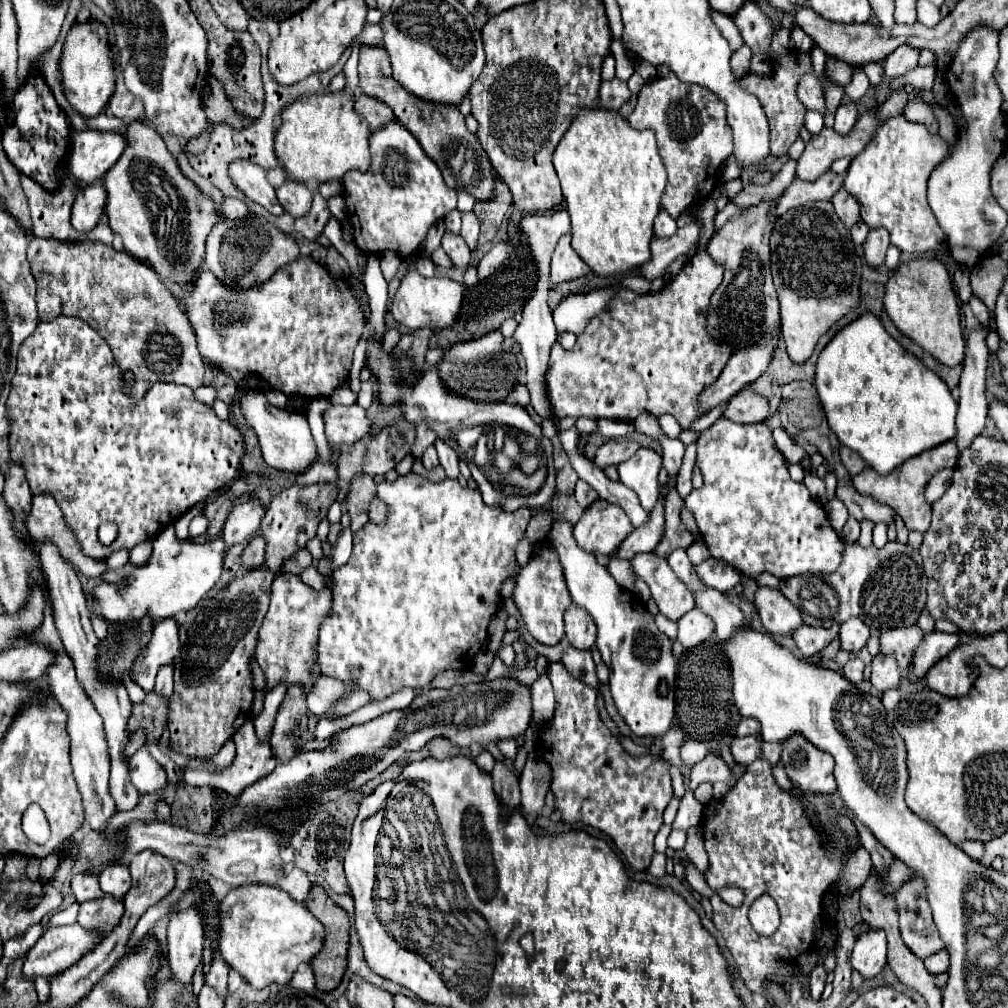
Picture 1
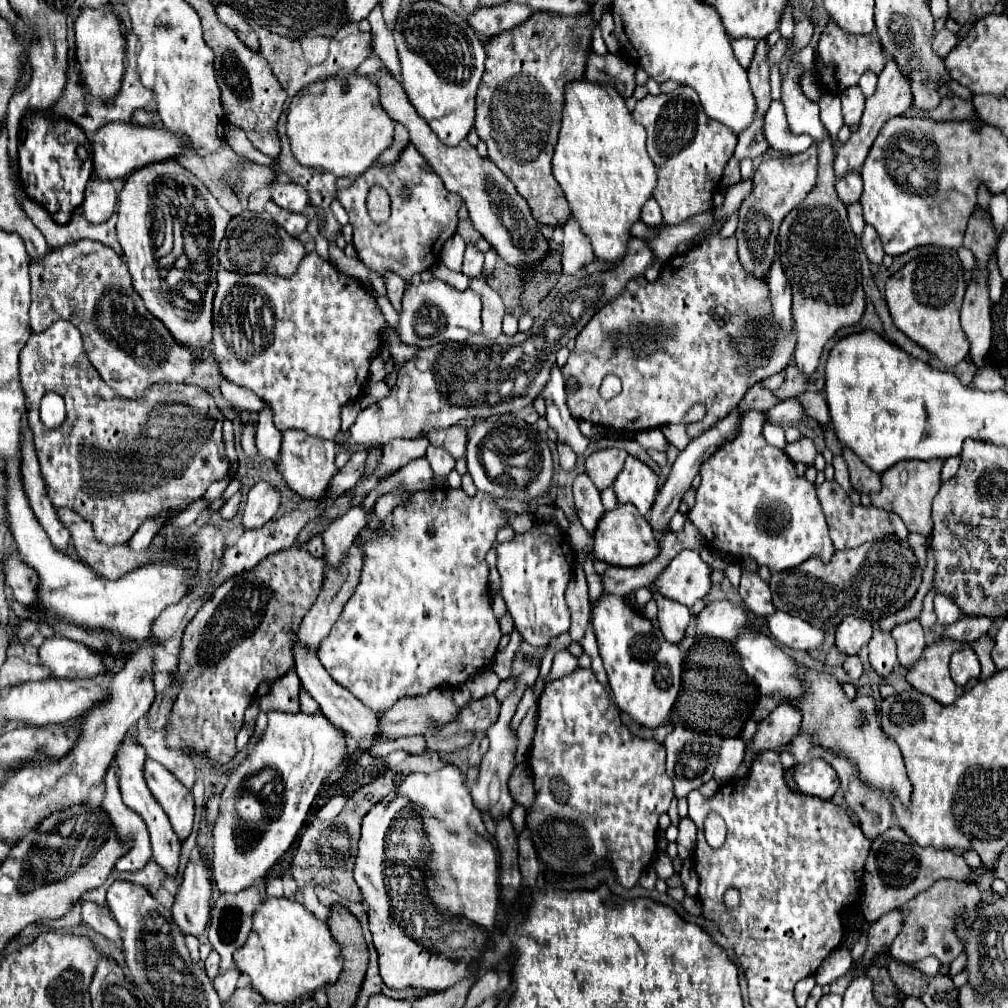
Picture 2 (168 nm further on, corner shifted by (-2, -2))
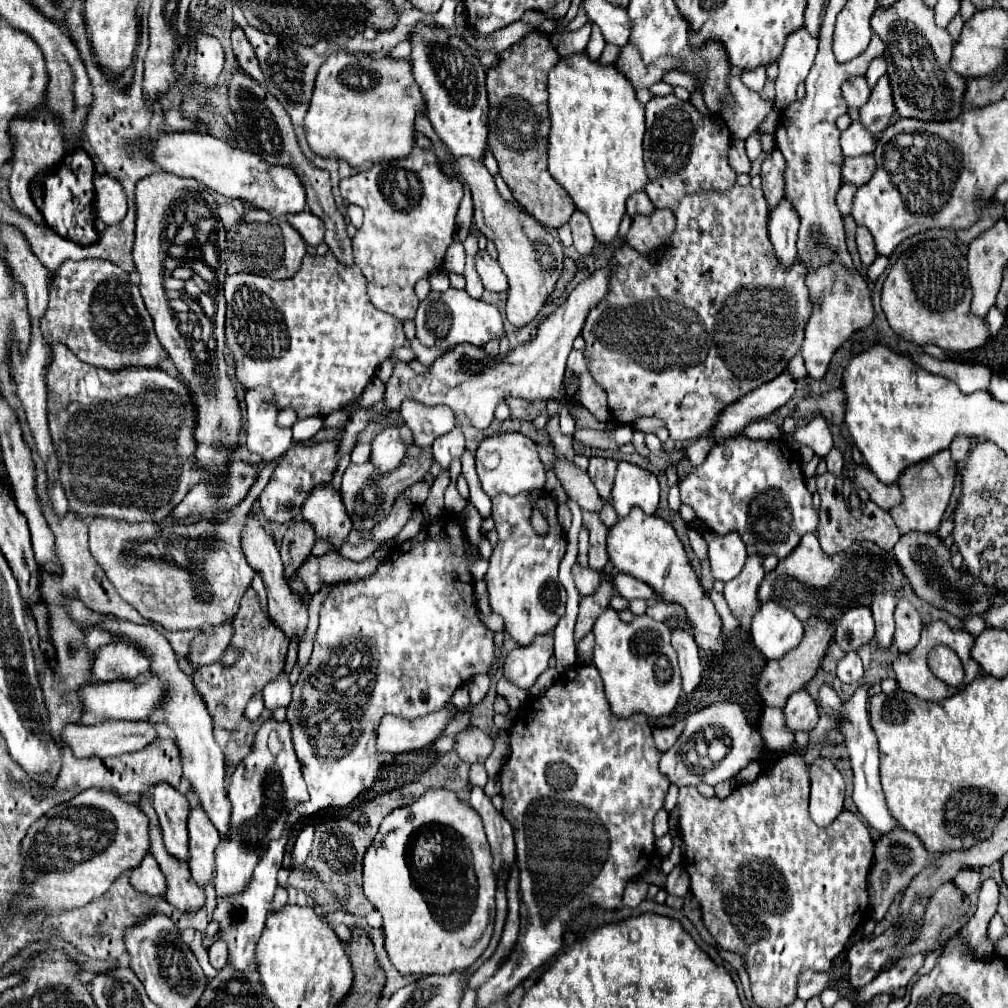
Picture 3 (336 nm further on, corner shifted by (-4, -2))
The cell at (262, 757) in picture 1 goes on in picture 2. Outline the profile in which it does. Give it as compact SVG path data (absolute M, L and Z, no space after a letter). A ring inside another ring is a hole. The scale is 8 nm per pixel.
M289 671L273 683L271 691L265 697L257 697L255 705L263 713L269 713L269 711L295 713L299 709L299 687L301 687L301 681L297 673Z

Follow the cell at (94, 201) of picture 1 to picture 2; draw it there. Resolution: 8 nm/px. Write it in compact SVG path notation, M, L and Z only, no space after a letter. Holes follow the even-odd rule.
M91 179L85 189L83 199L83 215L91 223L103 223L107 221L115 211L117 193L109 181L95 181Z

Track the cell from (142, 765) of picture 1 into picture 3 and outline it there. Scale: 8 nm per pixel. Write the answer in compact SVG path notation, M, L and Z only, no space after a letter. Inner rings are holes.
M159 783L153 789L153 795L153 809L159 817L167 853L179 861L189 861L189 801L167 783Z

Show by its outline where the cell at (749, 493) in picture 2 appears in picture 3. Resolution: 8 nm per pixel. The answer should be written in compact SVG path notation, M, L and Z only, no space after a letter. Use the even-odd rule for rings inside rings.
M739 435L711 447L705 463L679 481L679 491L681 501L695 509L707 529L715 533L737 531L761 555L785 559L805 533L815 533L819 523L811 493L805 487L801 461L781 439L763 441Z

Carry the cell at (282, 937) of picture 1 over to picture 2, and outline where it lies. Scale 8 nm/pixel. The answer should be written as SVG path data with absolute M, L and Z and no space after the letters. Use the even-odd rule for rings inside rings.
M269 897L255 911L247 941L235 951L235 965L251 977L251 985L265 1001L287 1003L297 1001L303 993L313 993L317 987L335 983L343 957L325 921L319 921L297 901Z

